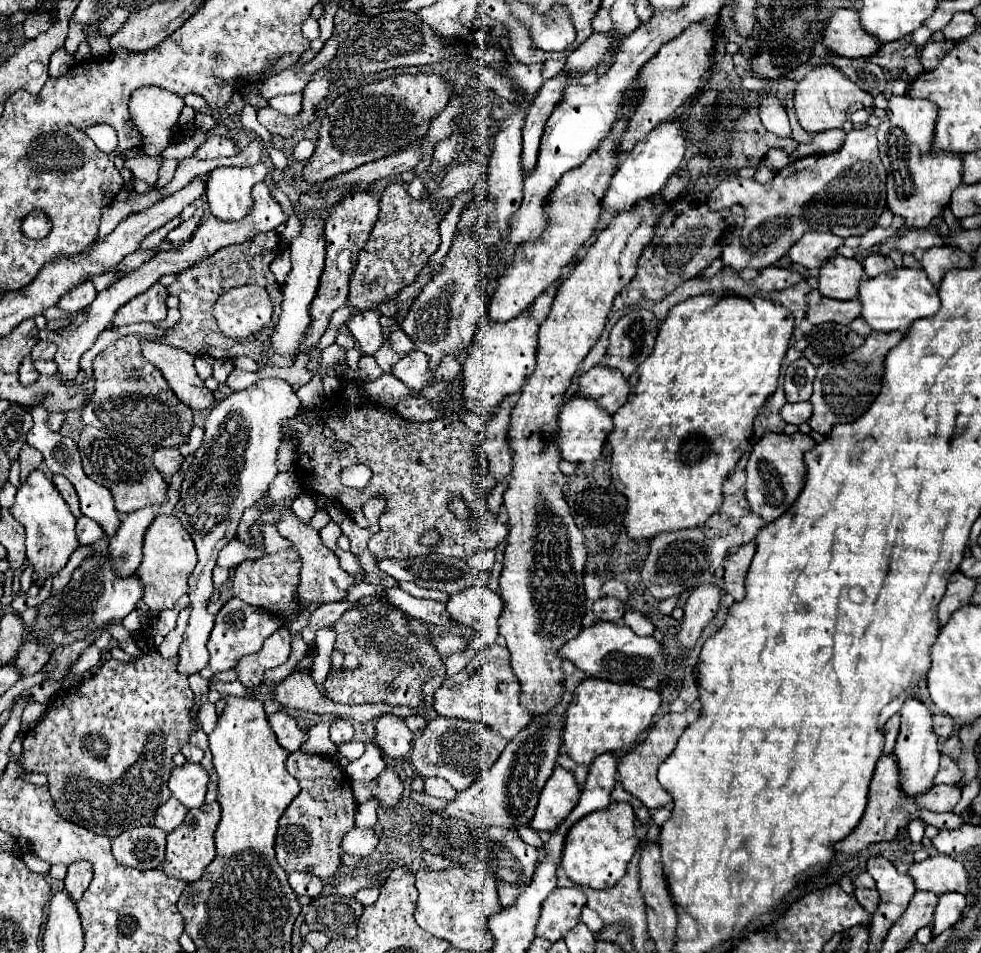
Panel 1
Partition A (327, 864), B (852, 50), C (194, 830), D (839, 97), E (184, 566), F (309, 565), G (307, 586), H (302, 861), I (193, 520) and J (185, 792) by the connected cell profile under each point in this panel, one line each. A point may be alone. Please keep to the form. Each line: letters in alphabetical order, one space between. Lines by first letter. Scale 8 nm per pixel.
A H
B
C
D
E
F G
I
J

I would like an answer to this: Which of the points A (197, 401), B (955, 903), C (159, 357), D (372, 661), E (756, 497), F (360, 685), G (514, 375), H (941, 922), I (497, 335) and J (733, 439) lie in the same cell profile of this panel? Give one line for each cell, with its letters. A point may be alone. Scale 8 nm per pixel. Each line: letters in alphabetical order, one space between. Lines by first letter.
A C
B H
D F
E
G I
J

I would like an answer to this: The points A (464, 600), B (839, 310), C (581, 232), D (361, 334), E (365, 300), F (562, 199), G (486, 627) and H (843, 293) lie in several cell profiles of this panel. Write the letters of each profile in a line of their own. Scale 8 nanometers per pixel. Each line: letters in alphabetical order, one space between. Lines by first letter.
A G
B
C F
D
E
H

